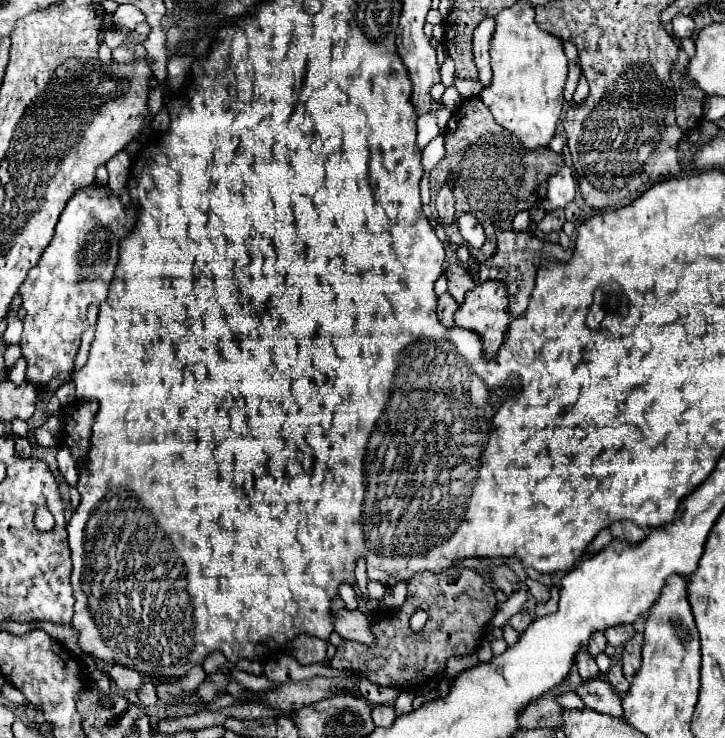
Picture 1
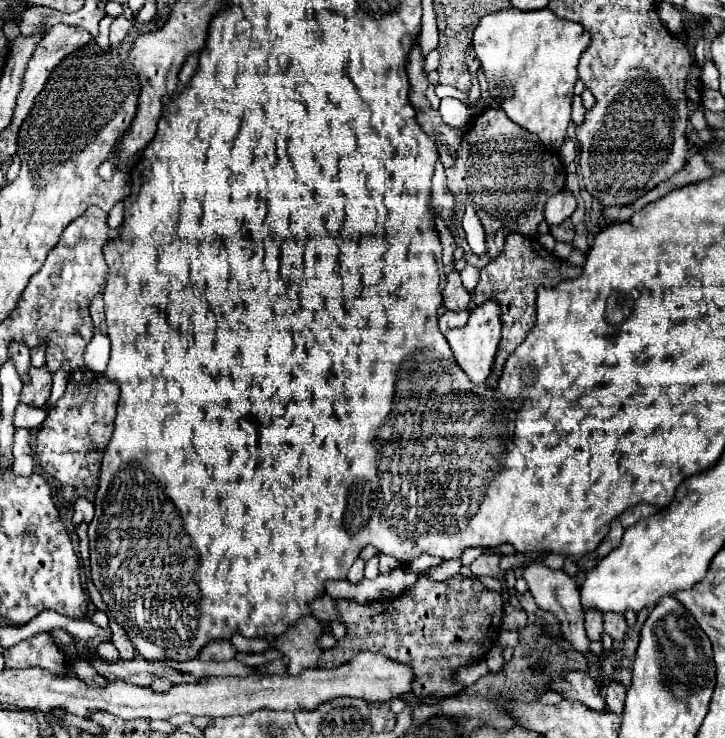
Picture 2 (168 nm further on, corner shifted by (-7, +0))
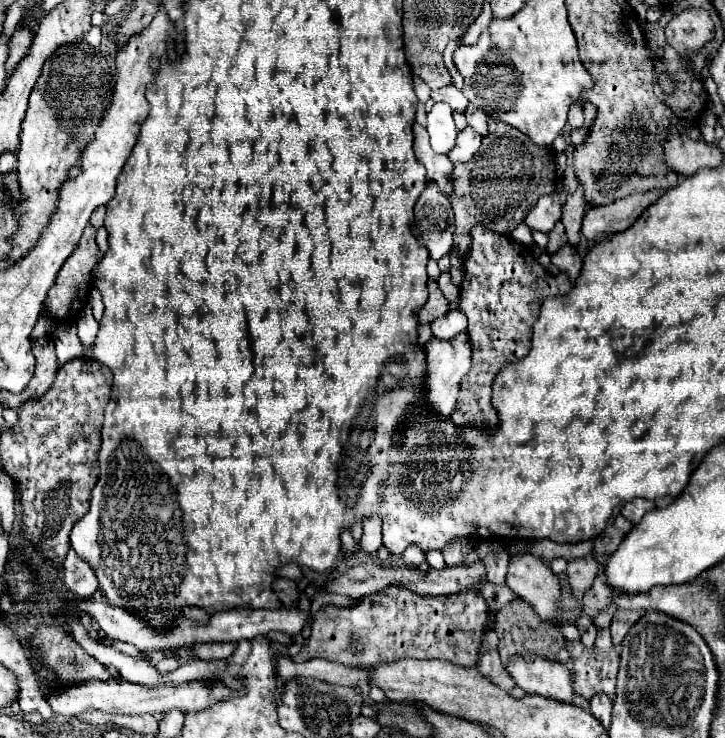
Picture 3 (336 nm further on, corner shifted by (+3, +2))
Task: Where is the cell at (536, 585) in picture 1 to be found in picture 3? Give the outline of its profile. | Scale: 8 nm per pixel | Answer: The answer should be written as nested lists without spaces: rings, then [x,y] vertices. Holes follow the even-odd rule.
[[[529,553],[511,557],[507,585],[523,597],[543,621],[559,621],[559,579],[539,557]]]

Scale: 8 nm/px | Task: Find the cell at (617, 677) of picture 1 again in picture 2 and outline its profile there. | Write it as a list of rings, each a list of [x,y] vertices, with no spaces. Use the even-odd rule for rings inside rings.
[[[609,681],[607,689],[605,689],[605,701],[607,701],[607,709],[621,715],[623,711],[623,703],[625,703],[625,685],[621,681]]]

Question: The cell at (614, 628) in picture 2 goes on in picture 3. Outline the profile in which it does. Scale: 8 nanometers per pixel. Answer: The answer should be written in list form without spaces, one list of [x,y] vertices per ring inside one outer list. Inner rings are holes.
[[[595,577],[593,579],[593,585],[585,591],[585,597],[583,597],[583,611],[589,615],[589,617],[595,617],[601,609],[609,607],[609,585],[601,579],[601,577]]]

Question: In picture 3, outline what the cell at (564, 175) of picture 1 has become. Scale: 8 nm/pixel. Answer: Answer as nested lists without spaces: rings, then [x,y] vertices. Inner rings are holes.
[[[545,195],[529,211],[529,215],[525,217],[525,225],[531,227],[533,231],[549,233],[559,219],[561,219],[561,203],[559,203],[559,197],[557,195]]]

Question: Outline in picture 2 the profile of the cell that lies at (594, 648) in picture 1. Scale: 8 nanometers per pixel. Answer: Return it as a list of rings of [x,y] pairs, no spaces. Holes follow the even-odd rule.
[[[587,611],[585,615],[585,631],[591,641],[601,641],[603,635],[603,615],[599,611]]]

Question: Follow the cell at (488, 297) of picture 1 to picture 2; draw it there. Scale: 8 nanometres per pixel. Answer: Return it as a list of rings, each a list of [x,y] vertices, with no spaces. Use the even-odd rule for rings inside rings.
[[[489,299],[487,303],[471,309],[469,321],[465,327],[457,327],[445,333],[457,363],[467,371],[473,383],[481,383],[491,375],[491,367],[495,361],[495,351],[499,349],[499,339],[501,339],[501,311],[499,311],[499,301]]]

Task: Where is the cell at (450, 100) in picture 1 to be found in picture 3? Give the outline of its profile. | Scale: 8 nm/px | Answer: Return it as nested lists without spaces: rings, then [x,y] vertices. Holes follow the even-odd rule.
[[[435,103],[427,115],[427,131],[431,137],[431,149],[437,155],[449,155],[455,147],[457,127],[453,123],[453,111],[447,103]]]

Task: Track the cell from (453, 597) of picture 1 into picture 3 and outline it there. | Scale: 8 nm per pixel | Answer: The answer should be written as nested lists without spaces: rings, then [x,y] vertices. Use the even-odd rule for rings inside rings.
[[[389,587],[377,595],[365,597],[357,607],[349,609],[337,609],[337,607],[325,607],[315,615],[315,623],[311,627],[311,637],[305,645],[305,649],[291,659],[295,663],[309,661],[315,657],[341,663],[345,667],[359,667],[369,669],[379,663],[391,663],[397,659],[443,659],[451,661],[461,667],[475,667],[481,657],[481,639],[483,639],[483,625],[489,619],[489,609],[481,595],[477,593],[457,593],[457,595],[439,595],[439,597],[421,597],[407,589]]]

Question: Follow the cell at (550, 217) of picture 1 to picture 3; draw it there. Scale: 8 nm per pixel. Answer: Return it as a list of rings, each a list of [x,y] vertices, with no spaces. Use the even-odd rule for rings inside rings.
[[[559,221],[557,225],[555,225],[555,229],[549,233],[549,245],[547,245],[547,253],[549,255],[553,255],[555,251],[559,251],[563,245],[567,243],[567,235],[565,235],[565,227],[563,227],[563,223]]]

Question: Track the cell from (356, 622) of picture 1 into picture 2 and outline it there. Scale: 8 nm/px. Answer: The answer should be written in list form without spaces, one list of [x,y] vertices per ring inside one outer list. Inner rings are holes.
[[[323,595],[309,605],[311,605],[311,611],[313,611],[313,617],[317,617],[319,621],[323,621],[323,623],[339,621],[339,611],[337,611],[337,607],[335,607],[335,603],[329,595]]]

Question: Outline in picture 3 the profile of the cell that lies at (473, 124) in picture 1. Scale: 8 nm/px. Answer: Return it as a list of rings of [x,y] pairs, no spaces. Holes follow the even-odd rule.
[[[489,119],[489,137],[483,139],[481,143],[481,153],[471,159],[469,163],[459,163],[455,165],[455,191],[457,197],[451,199],[453,203],[453,211],[455,211],[455,247],[459,249],[459,257],[461,261],[465,259],[467,251],[469,251],[469,231],[475,225],[485,225],[485,227],[493,227],[493,231],[499,233],[511,233],[519,223],[525,221],[529,209],[537,203],[539,197],[555,193],[555,153],[549,147],[539,147],[533,145],[521,131],[517,131],[515,127]]]

